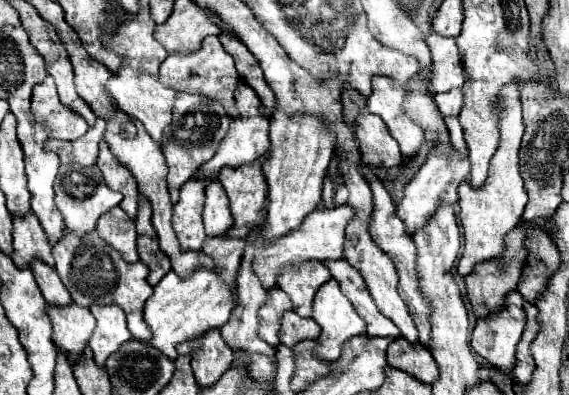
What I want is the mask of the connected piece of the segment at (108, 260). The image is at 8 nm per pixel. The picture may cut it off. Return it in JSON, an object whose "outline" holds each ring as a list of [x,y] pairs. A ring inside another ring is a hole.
{"outline":[[[66,228],[60,242],[52,248],[52,254],[56,258],[56,272],[62,284],[68,288],[74,304],[92,306],[92,304],[114,302],[126,312],[127,327],[132,332],[132,336],[136,340],[150,338],[150,330],[142,320],[142,308],[146,298],[152,294],[152,286],[146,282],[148,270],[142,262],[136,262],[136,264],[122,262],[122,256],[118,254],[118,250],[114,250],[112,246],[106,246],[106,242],[98,238],[96,230],[86,234],[86,238],[78,238],[74,236],[72,230]]]}

